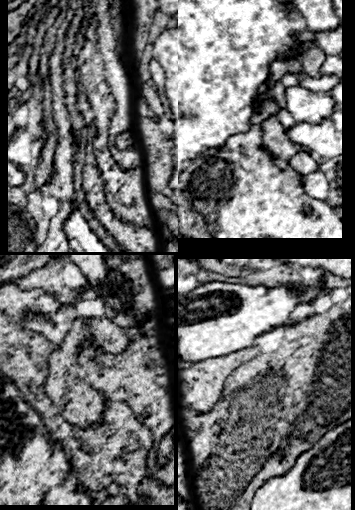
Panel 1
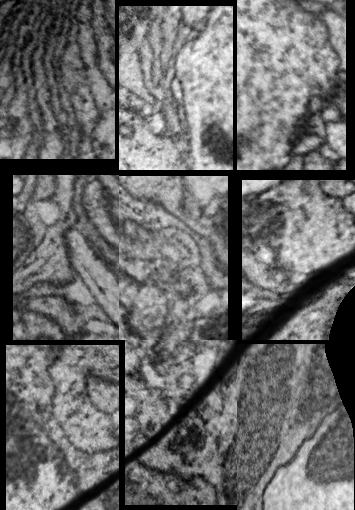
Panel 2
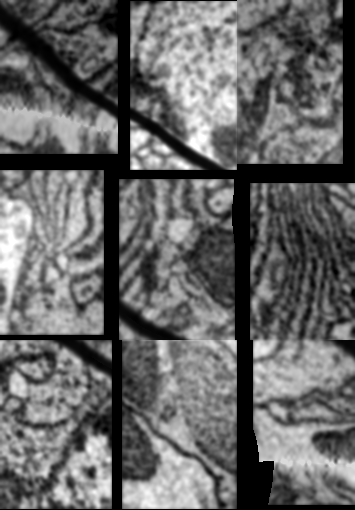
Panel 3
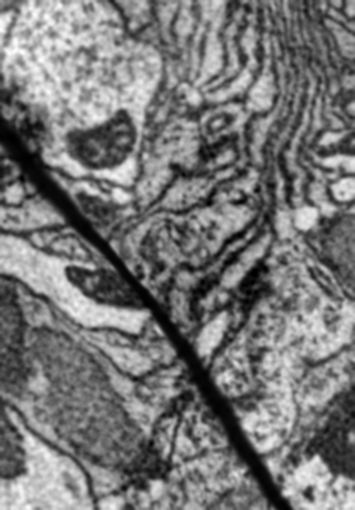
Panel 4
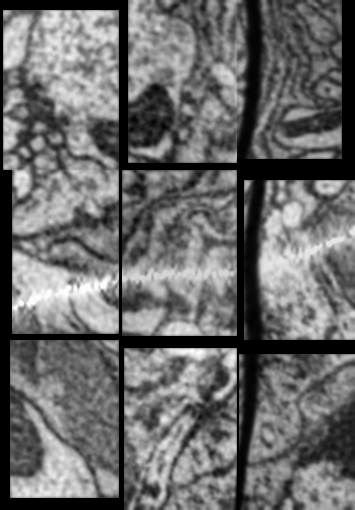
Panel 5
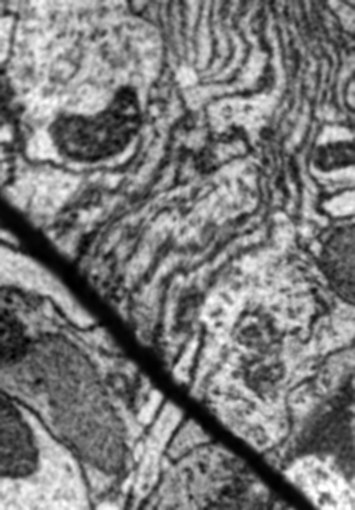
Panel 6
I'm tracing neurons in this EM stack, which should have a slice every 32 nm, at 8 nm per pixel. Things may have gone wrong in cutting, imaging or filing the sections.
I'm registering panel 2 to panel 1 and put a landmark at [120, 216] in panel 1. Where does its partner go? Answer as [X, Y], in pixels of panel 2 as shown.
[118, 235]

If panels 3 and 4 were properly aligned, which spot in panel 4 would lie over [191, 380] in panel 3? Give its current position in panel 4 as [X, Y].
[67, 379]

